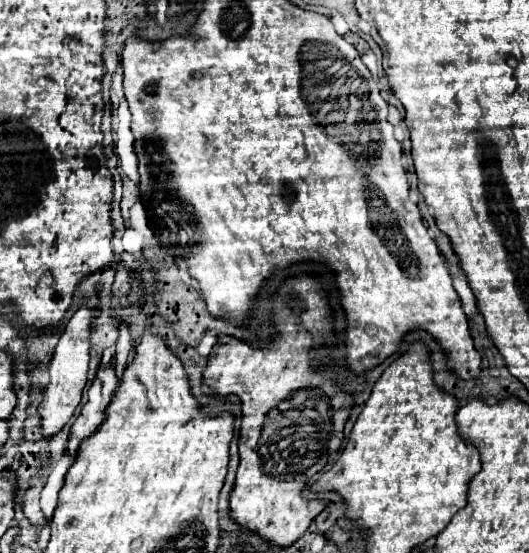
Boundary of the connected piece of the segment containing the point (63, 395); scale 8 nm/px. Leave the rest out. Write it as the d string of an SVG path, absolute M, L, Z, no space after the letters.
M82 305L68 325L62 331L62 337L54 349L52 361L50 361L50 383L44 391L44 401L40 405L42 415L42 435L52 437L58 433L68 419L74 415L76 407L80 405L82 391L86 385L86 373L88 373L88 361L90 361L90 335L92 335L92 323L94 323L94 309L88 305Z

